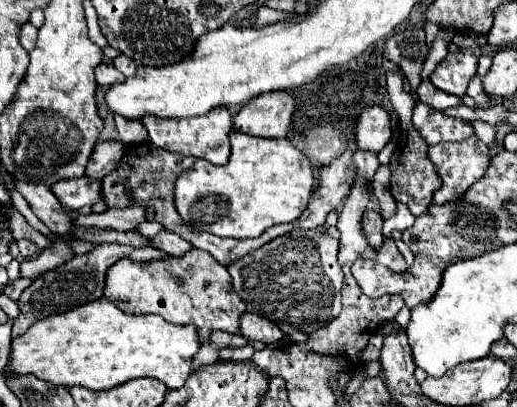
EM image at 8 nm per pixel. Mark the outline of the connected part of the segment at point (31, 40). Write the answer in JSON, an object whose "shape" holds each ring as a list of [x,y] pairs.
{"shape":[[[25,24],[21,30],[21,46],[31,52],[35,48],[35,42],[37,42],[37,28],[33,24]]]}

